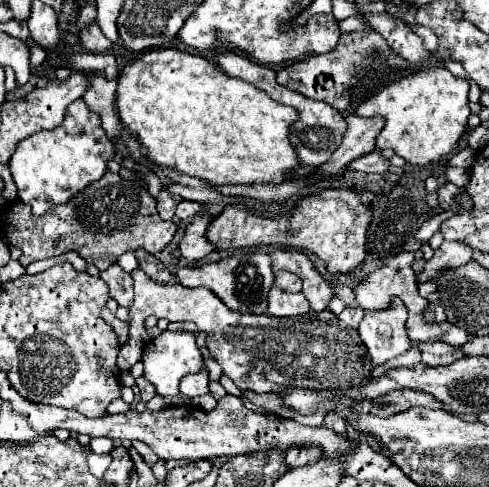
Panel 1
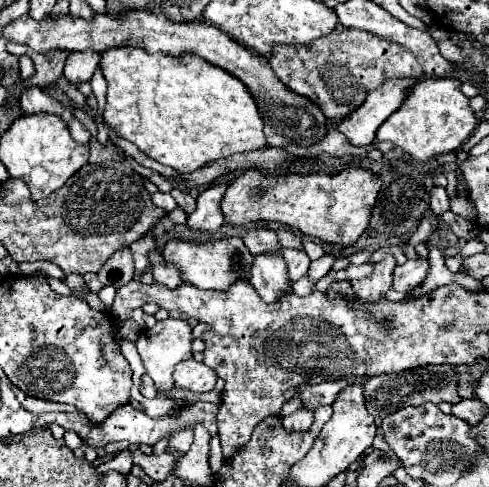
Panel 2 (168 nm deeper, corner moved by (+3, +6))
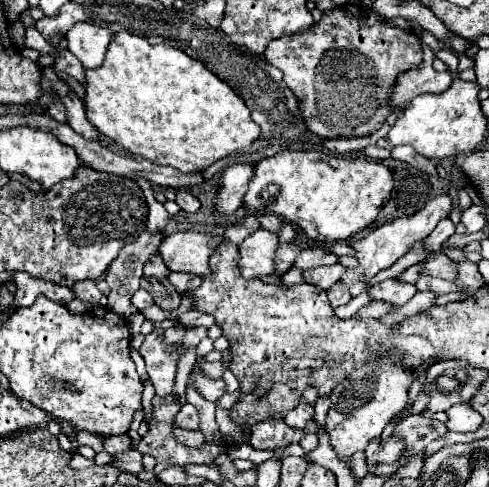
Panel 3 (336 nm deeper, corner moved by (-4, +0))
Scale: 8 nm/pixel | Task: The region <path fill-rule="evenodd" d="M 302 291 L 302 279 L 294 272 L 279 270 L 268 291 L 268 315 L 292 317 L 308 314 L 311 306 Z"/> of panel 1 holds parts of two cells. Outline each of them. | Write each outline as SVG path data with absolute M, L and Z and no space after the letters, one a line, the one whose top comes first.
M279 270L275 273L275 283L286 293L296 293L302 291L302 279L294 272Z
M272 283L271 290L268 291L268 315L292 317L308 312L311 312L311 306L304 293L286 293L278 287L277 283Z

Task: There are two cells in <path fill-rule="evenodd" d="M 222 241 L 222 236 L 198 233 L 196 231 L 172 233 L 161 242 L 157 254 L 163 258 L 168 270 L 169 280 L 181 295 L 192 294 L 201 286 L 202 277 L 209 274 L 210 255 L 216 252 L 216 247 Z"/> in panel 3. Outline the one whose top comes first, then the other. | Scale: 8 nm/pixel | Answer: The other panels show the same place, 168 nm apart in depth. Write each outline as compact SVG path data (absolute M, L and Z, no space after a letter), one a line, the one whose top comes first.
M196 231L172 233L161 242L157 254L163 258L164 265L171 272L188 272L203 277L209 274L210 255L216 252L216 247L222 241L222 236L198 233Z
M170 272L169 280L181 295L192 294L201 286L202 277L188 272Z

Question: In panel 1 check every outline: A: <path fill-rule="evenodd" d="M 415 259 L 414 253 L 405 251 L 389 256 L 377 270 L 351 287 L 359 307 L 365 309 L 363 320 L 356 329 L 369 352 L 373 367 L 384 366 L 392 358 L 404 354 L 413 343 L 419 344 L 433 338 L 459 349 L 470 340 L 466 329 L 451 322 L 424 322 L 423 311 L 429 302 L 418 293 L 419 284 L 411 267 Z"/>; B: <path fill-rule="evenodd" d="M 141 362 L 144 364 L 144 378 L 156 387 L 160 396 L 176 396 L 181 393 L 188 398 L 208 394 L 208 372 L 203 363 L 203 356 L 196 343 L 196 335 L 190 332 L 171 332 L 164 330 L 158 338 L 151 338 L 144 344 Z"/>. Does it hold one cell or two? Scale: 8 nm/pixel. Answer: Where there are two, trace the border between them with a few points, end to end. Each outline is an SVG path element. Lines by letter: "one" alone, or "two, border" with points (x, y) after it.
A: two, border (365, 309), (386, 308), (390, 299), (396, 296), (407, 311), (406, 334), (413, 342)
B: two, border (204, 369), (186, 373), (178, 382), (179, 392)

